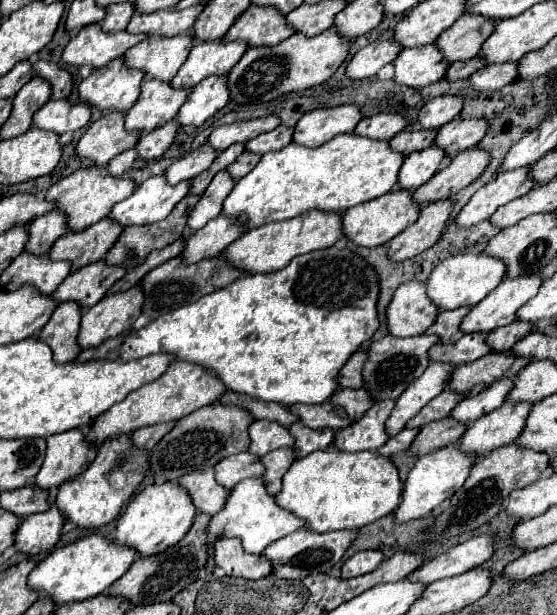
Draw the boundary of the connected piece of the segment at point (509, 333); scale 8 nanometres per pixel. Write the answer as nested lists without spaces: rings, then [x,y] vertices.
[[[515,320],[513,324],[495,328],[493,332],[487,334],[487,342],[489,346],[493,346],[493,350],[511,350],[513,344],[517,344],[525,334],[529,334],[533,328],[531,322],[523,322],[523,320]]]

